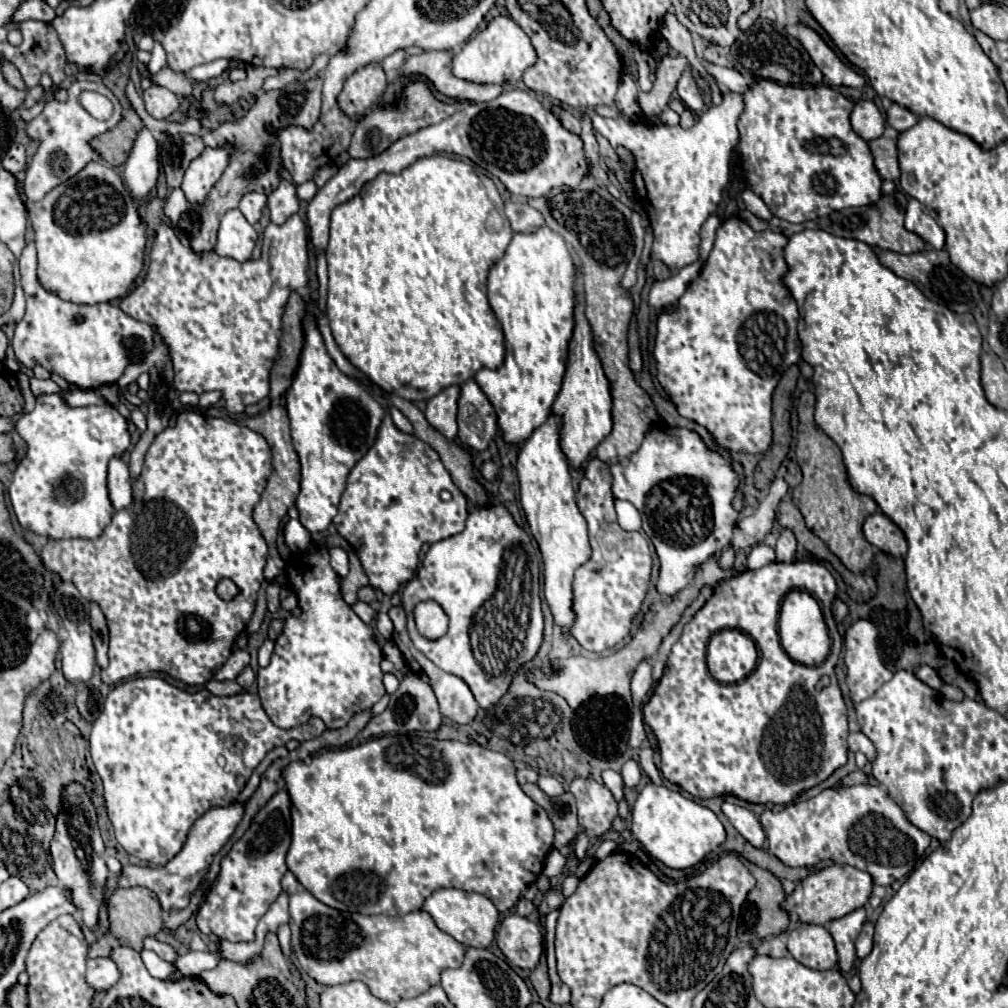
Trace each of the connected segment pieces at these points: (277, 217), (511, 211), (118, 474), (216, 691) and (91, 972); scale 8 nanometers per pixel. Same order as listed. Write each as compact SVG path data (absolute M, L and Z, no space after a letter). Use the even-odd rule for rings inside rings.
M283 181L269 197L267 207L271 215L271 223L283 225L293 213L299 211L299 199L295 195L295 185L289 181Z
M505 203L505 213L511 221L511 229L515 233L533 233L533 229L541 229L545 225L545 219L537 209L529 207L527 203Z
M111 459L109 461L109 479L107 479L107 487L109 487L109 499L113 503L113 507L117 511L125 509L131 505L133 501L133 491L131 491L131 477L129 477L129 469L121 459Z
M211 679L207 685L205 685L207 691L211 691L213 695L219 695L219 697L225 697L225 695L237 695L241 691L241 687L235 683L235 681L215 681Z
M89 959L87 961L87 985L99 993L113 987L119 979L119 971L111 959Z

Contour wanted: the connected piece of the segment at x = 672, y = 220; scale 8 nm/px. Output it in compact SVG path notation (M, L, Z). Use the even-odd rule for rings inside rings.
M727 93L721 101L721 105L709 107L691 129L681 129L679 125L645 125L643 121L633 123L625 121L621 117L607 119L607 117L593 117L593 129L609 139L613 147L627 147L635 155L635 195L645 203L647 215L651 219L651 227L655 233L651 257L659 259L671 269L679 271L687 267L689 263L695 263L699 259L699 229L705 223L709 215L716 212L723 192L729 184L729 161L739 145L739 131L737 121L745 109L743 95L739 93Z

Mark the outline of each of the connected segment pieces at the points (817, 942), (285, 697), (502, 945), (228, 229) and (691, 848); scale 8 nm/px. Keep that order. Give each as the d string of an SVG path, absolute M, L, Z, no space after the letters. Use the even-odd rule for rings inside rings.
M801 925L787 933L789 953L805 967L825 971L837 965L831 933L821 925Z
M327 549L291 563L287 581L293 585L303 613L285 619L271 663L257 673L263 709L283 729L297 727L311 715L321 717L329 729L345 727L355 713L371 709L385 695L379 667L383 653L373 639L375 631L341 599L339 577L329 565Z
M521 915L505 917L495 941L509 963L525 971L533 971L543 953L543 935L539 927Z
M229 209L221 219L217 245L213 251L217 255L233 257L235 261L247 261L251 257L255 241L257 233L253 225L243 217L239 209Z
M647 783L641 789L631 807L631 833L651 857L669 869L679 871L699 865L709 851L725 841L725 829L711 809L683 797L677 791L653 783Z

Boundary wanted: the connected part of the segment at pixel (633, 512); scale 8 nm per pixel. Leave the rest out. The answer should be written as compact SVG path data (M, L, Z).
M617 499L615 501L615 511L617 511L617 517L619 517L621 529L625 529L625 531L641 531L639 511L631 503Z

